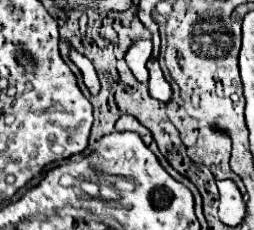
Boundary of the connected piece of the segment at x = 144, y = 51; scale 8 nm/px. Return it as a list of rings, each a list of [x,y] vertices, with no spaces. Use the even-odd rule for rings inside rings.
[[[142,39],[142,41],[136,41],[128,53],[126,53],[126,63],[128,67],[132,69],[134,77],[140,81],[140,83],[148,83],[148,69],[146,69],[146,63],[150,61],[152,57],[152,41],[150,39]]]

